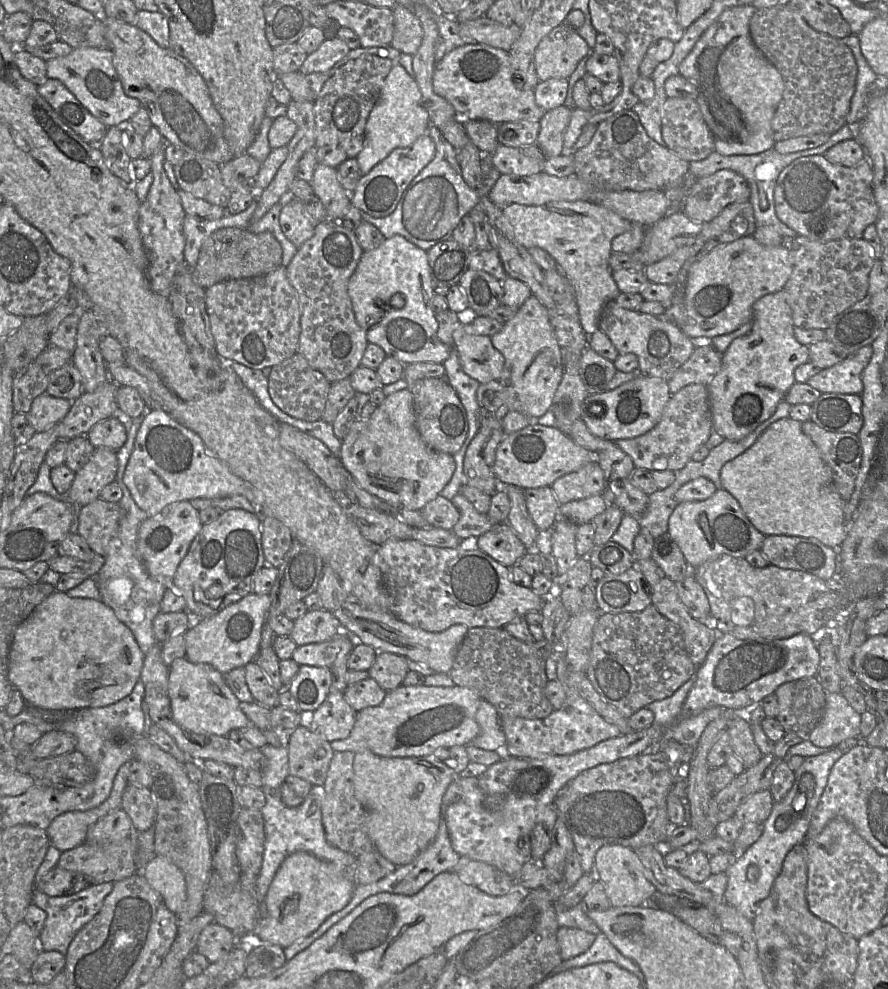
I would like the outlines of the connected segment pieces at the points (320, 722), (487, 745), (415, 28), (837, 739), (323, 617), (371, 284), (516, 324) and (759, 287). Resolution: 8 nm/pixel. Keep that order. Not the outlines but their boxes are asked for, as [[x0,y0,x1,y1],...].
[[304,685,357,743],[469,699,507,751],[392,5,423,55],[809,693,861,747],[289,609,342,646],[347,235,452,365],[491,294,563,422],[677,236,791,339]]

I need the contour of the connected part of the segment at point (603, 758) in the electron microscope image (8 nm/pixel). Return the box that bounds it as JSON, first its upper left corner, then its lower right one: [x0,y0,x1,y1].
[446,723,667,874]

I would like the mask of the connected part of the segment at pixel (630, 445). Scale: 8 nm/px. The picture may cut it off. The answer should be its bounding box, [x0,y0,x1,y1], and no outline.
[616,384,712,472]

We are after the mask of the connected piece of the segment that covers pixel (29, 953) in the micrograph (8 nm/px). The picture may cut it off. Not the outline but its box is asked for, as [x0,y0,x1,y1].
[1,921,40,971]

